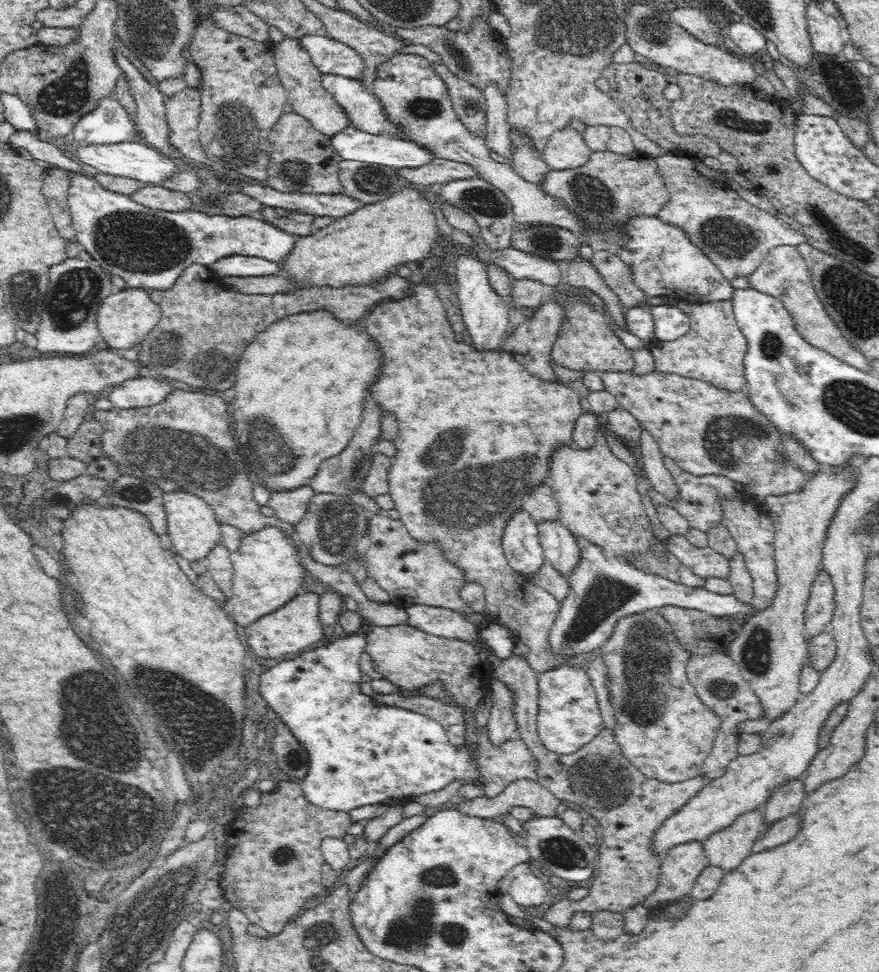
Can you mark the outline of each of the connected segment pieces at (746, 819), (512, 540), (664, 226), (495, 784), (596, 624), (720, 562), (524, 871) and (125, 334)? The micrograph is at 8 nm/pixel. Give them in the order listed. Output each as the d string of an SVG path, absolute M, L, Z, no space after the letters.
M762 808L741 814L722 830L709 835L703 843L706 859L722 870L731 871L750 854L752 846L764 832Z
M520 511L507 522L502 549L510 566L528 576L536 574L546 563L540 545L538 525L526 511Z
M633 214L632 221L630 222L630 224L627 225L626 230L628 230L626 234L630 234L631 239L628 244L622 244L622 246L618 248L619 257L629 266L634 282L640 287L640 289L645 292L648 298L651 298L653 296L667 296L672 300L672 302L683 299L690 303L693 303L694 305L714 301L731 300L735 289L734 287L732 287L732 285L730 285L730 281L726 277L724 277L724 275L720 272L720 269L715 265L715 263L711 261L709 256L704 253L702 249L697 247L695 243L691 242L691 239L688 238L688 235L684 233L684 231L680 229L679 226L672 226L670 223L663 222L663 220L658 220L658 218L654 218L654 215L636 216L635 214Z
M464 710L465 735L464 746L472 753L472 760L480 771L477 784L484 790L487 796L494 798L498 796L510 783L520 779L537 780L537 766L535 755L528 750L523 739L509 739L507 743L496 744L491 740L488 729L478 730L478 718L471 710Z
M578 540L579 557L577 566L573 568L568 576L569 593L561 602L561 609L553 622L549 634L549 643L552 656L560 657L562 662L556 666L569 666L568 661L582 656L582 654L596 654L603 644L612 636L615 624L620 618L630 614L642 613L648 609L659 609L661 606L687 607L688 609L701 610L715 617L736 616L751 617L754 606L740 602L732 595L716 594L715 591L706 590L704 587L688 587L667 578L643 570L636 570L628 562L623 562L616 556L611 556L603 551L602 547L584 540Z
M672 534L666 543L669 553L702 578L726 578L730 574L730 560L711 547L696 548L685 536Z
M529 863L516 865L507 875L512 878L509 893L520 907L550 906L554 902L549 895L549 885L532 873Z
M122 289L108 295L97 307L97 328L109 349L132 349L161 321L161 308L146 289Z

